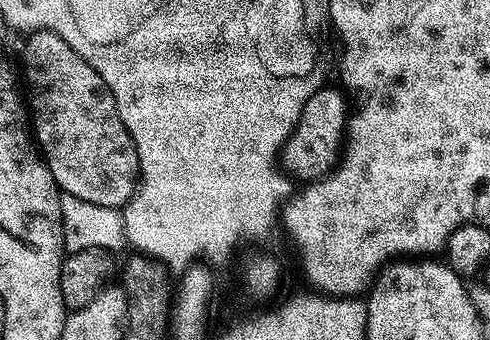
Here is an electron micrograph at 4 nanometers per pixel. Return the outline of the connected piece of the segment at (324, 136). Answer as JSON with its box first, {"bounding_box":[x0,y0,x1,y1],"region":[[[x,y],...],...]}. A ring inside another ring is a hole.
{"bounding_box":[277,86,349,182],"region":[[[330,86],[318,88],[313,98],[305,102],[301,110],[301,118],[297,118],[297,126],[291,131],[279,153],[277,160],[282,171],[296,181],[297,179],[299,182],[320,180],[335,167],[341,155],[349,104],[344,93],[338,87],[335,88],[330,88]]]}

